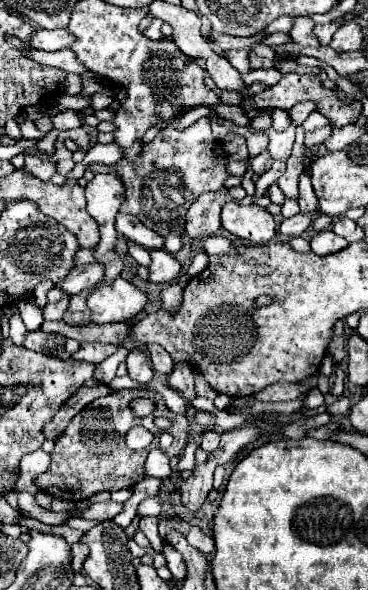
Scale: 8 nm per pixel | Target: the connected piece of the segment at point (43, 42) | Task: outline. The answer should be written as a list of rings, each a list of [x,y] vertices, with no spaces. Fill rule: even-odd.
[[[36,29],[28,43],[34,49],[60,51],[60,49],[68,49],[72,45],[72,41],[74,41],[74,37],[72,37],[72,33],[68,33],[68,29],[54,29],[54,31]]]

